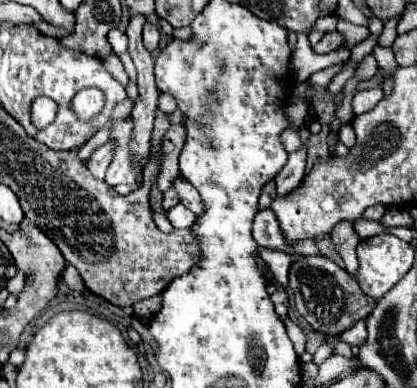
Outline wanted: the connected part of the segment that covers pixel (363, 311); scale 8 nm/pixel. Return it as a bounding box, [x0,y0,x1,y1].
[288,256,376,338]

